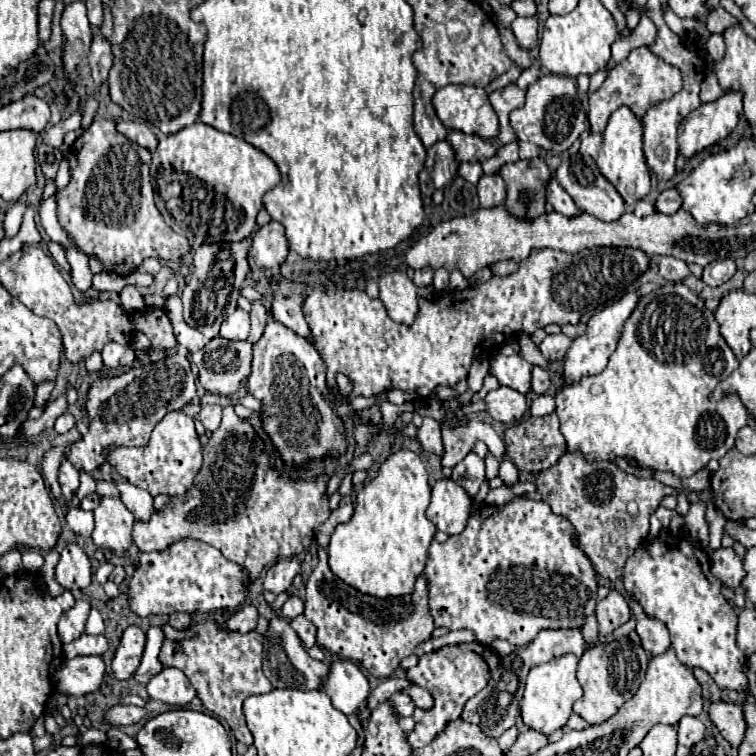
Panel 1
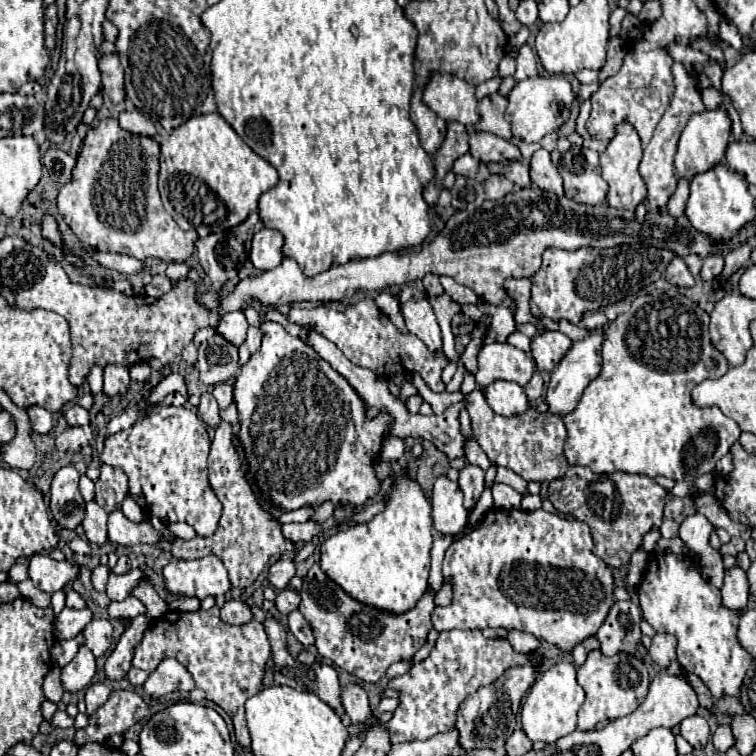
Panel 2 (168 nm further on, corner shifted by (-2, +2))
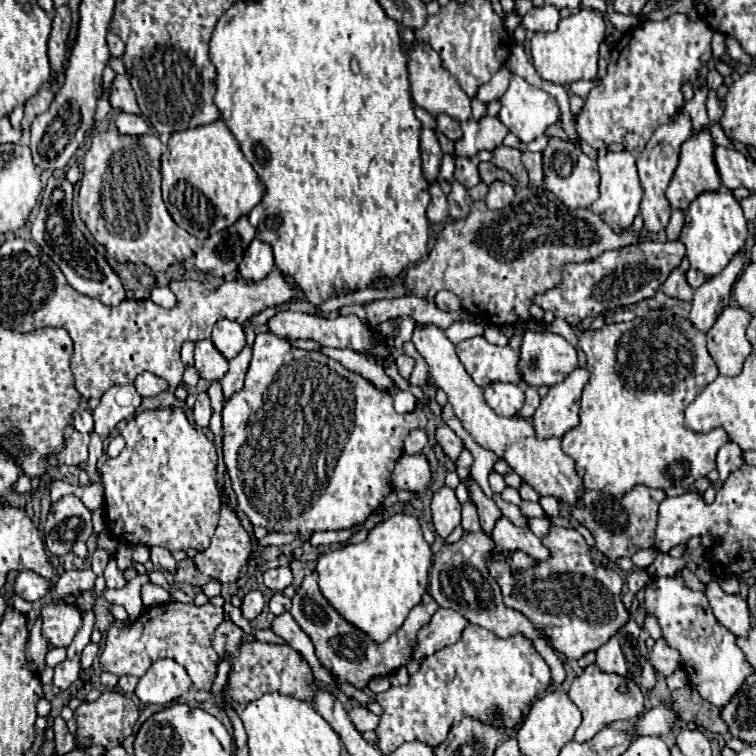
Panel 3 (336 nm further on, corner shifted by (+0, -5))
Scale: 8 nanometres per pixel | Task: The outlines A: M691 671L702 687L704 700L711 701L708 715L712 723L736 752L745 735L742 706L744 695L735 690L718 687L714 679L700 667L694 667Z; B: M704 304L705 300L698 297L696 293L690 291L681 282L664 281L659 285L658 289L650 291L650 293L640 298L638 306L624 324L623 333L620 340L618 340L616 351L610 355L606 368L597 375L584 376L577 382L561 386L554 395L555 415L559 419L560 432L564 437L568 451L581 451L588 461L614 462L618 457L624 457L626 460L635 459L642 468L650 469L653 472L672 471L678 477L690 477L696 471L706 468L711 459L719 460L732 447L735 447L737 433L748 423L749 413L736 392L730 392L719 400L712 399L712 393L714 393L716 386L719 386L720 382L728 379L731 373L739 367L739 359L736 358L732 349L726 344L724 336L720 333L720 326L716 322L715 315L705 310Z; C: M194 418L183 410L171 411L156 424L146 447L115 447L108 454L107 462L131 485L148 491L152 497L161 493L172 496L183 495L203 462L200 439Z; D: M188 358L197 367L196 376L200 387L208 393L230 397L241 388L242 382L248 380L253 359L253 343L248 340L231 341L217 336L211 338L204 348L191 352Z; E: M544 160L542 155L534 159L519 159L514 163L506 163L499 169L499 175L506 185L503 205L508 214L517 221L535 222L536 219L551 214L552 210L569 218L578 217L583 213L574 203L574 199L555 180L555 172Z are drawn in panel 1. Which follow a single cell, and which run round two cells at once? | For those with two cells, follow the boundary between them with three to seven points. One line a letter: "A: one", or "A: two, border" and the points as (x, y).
A: two, border (711, 702), (720, 699), (741, 705)
B: one
C: one
D: one
E: two, border (553, 177), (549, 182), (546, 196), (547, 202), (553, 209)

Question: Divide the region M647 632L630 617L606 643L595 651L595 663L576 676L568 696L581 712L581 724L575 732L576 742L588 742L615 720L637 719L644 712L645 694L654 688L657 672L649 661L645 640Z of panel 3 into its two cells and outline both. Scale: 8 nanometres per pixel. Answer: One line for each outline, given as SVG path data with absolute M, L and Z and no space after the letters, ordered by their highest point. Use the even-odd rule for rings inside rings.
M630 617L624 626L620 627L606 643L595 651L597 668L600 668L602 672L620 674L620 676L626 676L629 680L634 680L641 688L642 693L646 694L647 691L654 688L657 681L657 672L649 661L649 650L645 643L647 637L647 632L636 623L634 618Z
M596 663L588 665L583 670L579 676L574 675L574 682L567 693L581 712L581 724L573 740L580 743L588 742L615 720L629 721L643 714L645 693L642 693L634 680L616 673L602 672Z

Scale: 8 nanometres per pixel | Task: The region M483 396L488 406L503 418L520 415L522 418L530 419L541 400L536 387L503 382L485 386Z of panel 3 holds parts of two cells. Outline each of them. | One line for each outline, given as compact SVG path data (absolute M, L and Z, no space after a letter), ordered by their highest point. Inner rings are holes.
M494 382L483 388L483 396L488 406L503 418L519 415L525 402L523 385Z
M523 385L524 393L525 393L525 402L524 406L522 406L519 415L522 418L530 419L533 416L534 412L538 409L540 404L541 396L539 396L538 388Z

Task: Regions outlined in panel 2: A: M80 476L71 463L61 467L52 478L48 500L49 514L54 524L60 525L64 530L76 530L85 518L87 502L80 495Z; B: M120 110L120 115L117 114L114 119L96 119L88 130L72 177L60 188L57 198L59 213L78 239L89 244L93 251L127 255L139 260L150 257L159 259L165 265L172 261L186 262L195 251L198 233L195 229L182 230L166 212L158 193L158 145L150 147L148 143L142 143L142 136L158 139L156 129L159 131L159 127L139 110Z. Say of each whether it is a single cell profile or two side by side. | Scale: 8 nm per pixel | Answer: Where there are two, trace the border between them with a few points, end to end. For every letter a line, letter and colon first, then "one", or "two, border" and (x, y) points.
A: one
B: two, border (117, 116), (118, 123), (124, 129), (141, 136)

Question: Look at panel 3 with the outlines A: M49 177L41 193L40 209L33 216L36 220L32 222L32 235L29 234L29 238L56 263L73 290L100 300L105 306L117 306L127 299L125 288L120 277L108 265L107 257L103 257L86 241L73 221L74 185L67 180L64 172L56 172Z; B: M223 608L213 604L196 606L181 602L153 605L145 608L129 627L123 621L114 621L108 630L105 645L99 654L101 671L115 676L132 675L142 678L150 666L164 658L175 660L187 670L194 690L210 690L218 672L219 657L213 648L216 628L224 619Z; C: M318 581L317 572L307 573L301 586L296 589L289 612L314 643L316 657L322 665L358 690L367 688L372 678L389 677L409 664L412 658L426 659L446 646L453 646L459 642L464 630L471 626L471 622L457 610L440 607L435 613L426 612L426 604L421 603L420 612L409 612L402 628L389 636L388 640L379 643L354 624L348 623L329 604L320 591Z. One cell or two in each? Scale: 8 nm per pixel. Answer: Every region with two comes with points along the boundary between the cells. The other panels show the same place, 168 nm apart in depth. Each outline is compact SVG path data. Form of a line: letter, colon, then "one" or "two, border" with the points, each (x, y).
A: one
B: one
C: two, border (435, 613), (417, 633), (413, 657)

